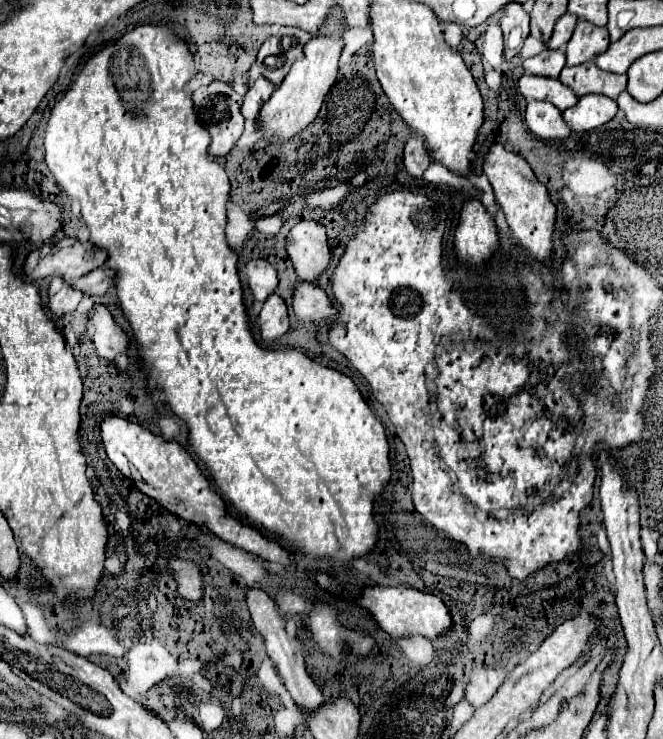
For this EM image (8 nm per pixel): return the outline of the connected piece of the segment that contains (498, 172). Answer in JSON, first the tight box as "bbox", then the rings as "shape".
{"bbox":[482,143,556,263],"shape":[[[502,143],[490,145],[482,163],[482,171],[494,189],[496,203],[500,205],[512,233],[536,261],[546,263],[552,255],[552,233],[556,221],[556,207],[550,201],[546,187],[536,179],[530,165],[518,153],[504,147]]]}

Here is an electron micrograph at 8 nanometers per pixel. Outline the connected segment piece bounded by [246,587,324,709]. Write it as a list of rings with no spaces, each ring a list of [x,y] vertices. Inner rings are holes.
[[[248,587],[246,589],[246,601],[248,601],[248,609],[250,609],[250,615],[252,615],[252,621],[254,621],[254,627],[256,631],[262,635],[264,639],[264,645],[266,645],[266,651],[268,651],[268,657],[276,663],[276,669],[278,669],[278,675],[284,677],[284,685],[286,689],[290,691],[292,699],[296,705],[304,705],[308,709],[316,709],[324,697],[320,693],[320,689],[316,687],[316,683],[312,681],[312,677],[308,675],[306,671],[306,661],[304,661],[304,645],[298,637],[290,637],[286,633],[286,621],[282,619],[282,615],[276,611],[276,603],[260,589],[254,589],[254,587]]]

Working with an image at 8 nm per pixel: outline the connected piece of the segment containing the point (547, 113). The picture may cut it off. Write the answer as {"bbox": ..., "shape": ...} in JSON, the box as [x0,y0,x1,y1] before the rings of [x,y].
{"bbox":[526,101,570,139],"shape":[[[530,101],[526,107],[526,125],[542,139],[566,139],[570,135],[570,127],[564,123],[560,109],[552,103]]]}

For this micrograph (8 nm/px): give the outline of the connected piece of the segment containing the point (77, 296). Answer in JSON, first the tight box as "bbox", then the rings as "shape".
{"bbox":[48,277,82,315],"shape":[[[54,277],[52,283],[50,283],[48,297],[50,297],[52,313],[62,315],[62,313],[70,313],[78,307],[78,303],[82,299],[82,293],[78,289],[74,289],[72,283],[68,283],[66,279]]]}

